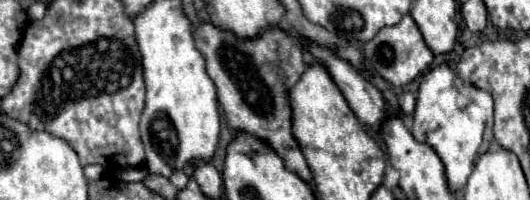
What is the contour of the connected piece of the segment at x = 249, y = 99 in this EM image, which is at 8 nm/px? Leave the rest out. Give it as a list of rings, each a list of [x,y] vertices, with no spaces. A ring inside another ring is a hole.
[[[200,24],[194,30],[194,40],[206,56],[206,70],[218,88],[218,102],[230,132],[248,132],[262,140],[282,158],[286,170],[300,176],[306,184],[312,184],[312,172],[290,128],[292,110],[288,92],[306,70],[298,44],[280,28],[270,28],[254,40],[238,40],[214,24]]]

